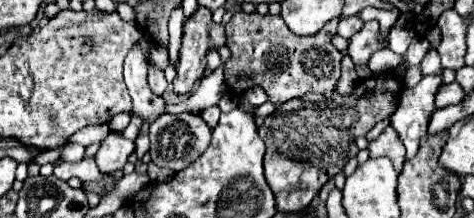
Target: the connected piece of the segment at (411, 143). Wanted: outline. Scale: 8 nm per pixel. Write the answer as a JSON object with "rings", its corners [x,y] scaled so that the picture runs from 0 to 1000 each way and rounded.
{"rings":[[[928,344],[895,353],[878,399],[852,408],[844,436],[840,500],[827,528],[827,564],[857,674],[857,739],[865,739],[899,628],[899,583],[907,564],[907,528],[916,518],[916,436],[932,390]]]}

